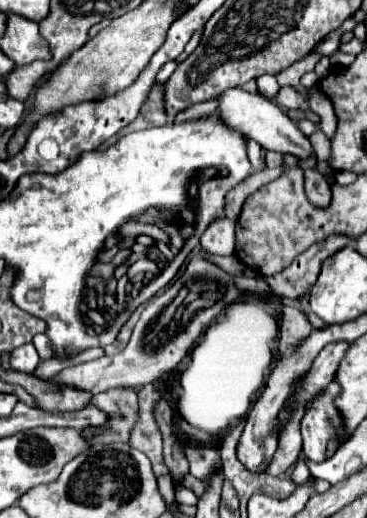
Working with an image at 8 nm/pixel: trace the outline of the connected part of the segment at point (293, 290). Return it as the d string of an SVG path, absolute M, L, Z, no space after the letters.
M331 235L329 239L323 239L321 243L315 243L305 253L301 253L289 267L285 267L285 271L273 277L265 277L265 281L277 295L287 299L301 299L317 281L323 261L349 243L351 239L345 239L345 235Z

